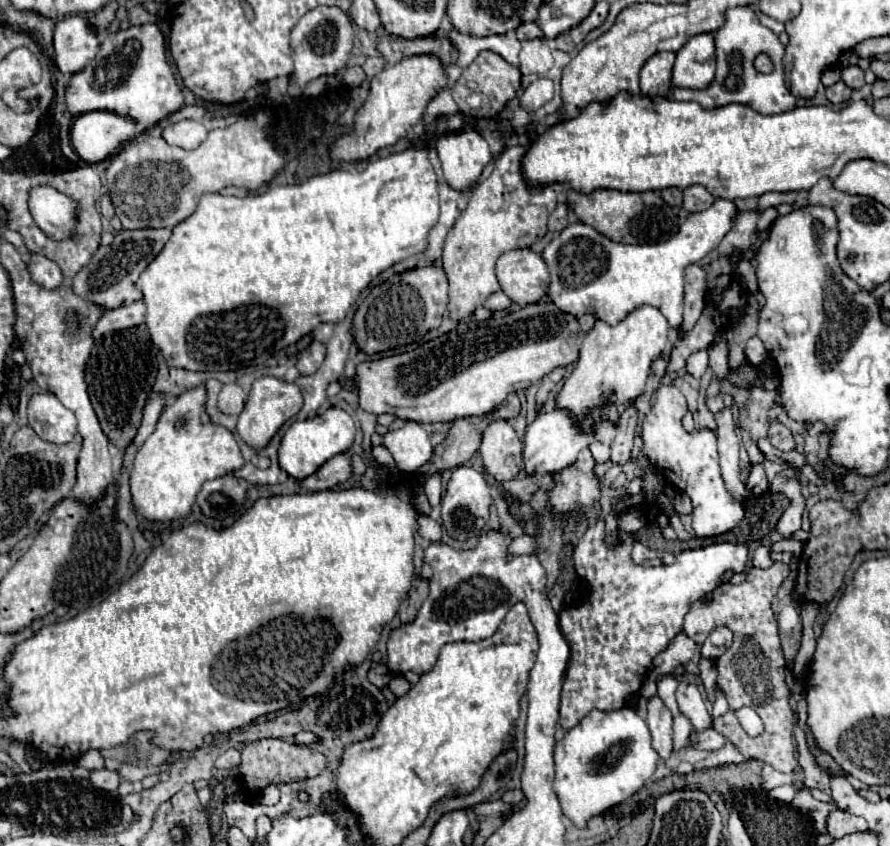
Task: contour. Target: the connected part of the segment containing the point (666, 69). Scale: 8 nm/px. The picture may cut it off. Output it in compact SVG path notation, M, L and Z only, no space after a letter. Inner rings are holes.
M656 53L640 71L640 89L644 97L668 97L672 89L674 53Z

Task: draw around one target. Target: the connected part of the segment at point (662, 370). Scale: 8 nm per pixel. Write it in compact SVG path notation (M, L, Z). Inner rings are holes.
M660 355L652 361L650 365L650 373L656 375L656 377L664 377L668 373L668 357L666 355Z

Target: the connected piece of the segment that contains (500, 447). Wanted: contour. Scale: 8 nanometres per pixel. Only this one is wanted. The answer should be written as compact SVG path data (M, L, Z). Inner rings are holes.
M494 421L484 429L478 451L496 481L510 481L522 469L522 443L506 421Z

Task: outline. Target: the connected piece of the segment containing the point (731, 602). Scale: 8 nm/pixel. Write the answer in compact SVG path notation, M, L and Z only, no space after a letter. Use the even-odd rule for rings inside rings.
M774 563L768 569L750 569L744 583L722 585L712 591L712 597L706 597L706 601L700 601L700 605L692 605L683 622L683 632L697 644L704 642L710 632L720 625L726 625L734 633L732 647L716 659L716 683L724 691L730 711L722 717L716 717L712 727L724 733L742 755L768 763L776 771L794 771L794 767L798 765L792 747L794 711L790 707L790 691L784 675L786 659L780 647L776 615L772 611L774 595L778 593L788 573L790 567L786 563ZM742 705L754 707L764 719L766 731L762 737L748 737L740 727L734 711Z

